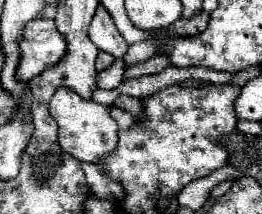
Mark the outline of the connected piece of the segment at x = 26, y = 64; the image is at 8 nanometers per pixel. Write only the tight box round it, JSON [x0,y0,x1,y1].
[17,19,67,81]

